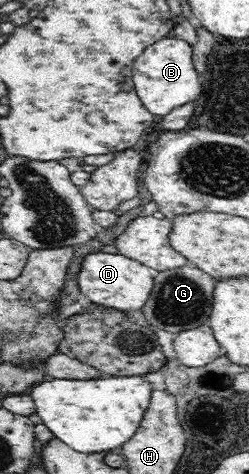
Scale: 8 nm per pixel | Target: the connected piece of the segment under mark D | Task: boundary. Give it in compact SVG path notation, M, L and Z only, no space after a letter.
M98 251L84 257L81 271L77 274L77 283L79 290L92 302L132 313L134 310L141 310L150 296L154 284L154 273L154 269L122 253L112 254Z

